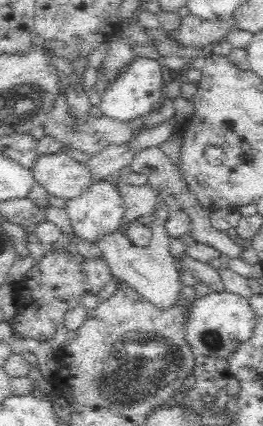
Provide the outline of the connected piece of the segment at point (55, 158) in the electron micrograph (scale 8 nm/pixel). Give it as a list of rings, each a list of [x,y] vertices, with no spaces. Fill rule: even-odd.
[[[59,151],[39,154],[33,161],[31,171],[35,183],[44,187],[48,196],[66,200],[81,195],[81,191],[94,182],[85,163],[77,162]]]

